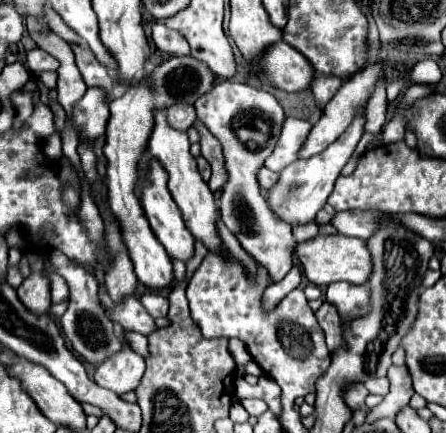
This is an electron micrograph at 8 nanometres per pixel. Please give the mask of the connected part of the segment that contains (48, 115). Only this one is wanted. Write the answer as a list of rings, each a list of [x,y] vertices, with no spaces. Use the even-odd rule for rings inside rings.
[[[34,91],[34,113],[32,113],[32,129],[40,133],[42,139],[50,137],[56,127],[54,127],[54,113],[50,111],[48,105],[40,101],[40,91]]]

